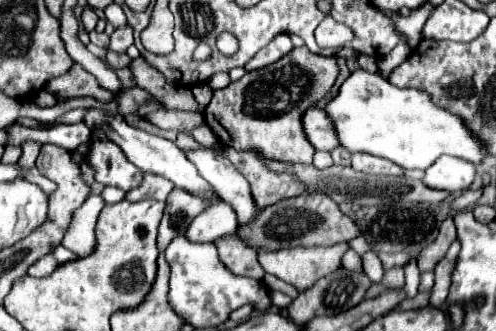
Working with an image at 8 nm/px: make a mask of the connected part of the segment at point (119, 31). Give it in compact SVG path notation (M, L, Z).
M122 26L122 28L116 28L110 36L110 50L116 52L116 54L122 54L128 50L128 46L134 44L134 38L132 38L132 28L130 26Z

